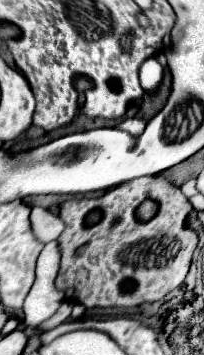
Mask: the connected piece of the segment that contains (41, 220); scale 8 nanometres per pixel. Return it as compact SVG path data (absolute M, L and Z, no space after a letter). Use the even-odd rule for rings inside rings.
M33 207L33 211L31 211L31 225L33 225L35 237L41 243L55 241L63 233L63 227L65 227L57 213L53 213L49 209L43 209L43 207Z

